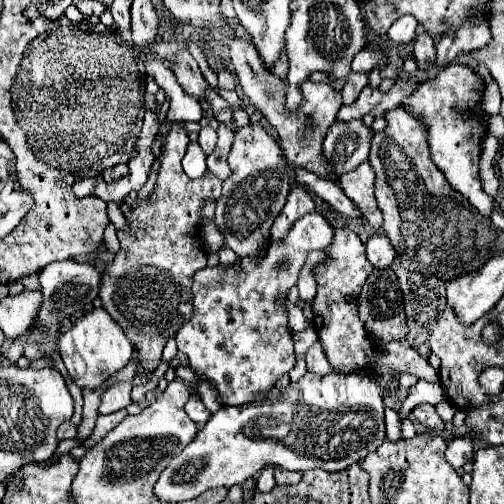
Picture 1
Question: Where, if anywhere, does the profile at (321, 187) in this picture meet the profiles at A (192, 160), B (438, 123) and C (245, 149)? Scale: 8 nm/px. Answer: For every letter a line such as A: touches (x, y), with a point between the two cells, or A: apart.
A: apart
B: apart
C: touches (291, 175)

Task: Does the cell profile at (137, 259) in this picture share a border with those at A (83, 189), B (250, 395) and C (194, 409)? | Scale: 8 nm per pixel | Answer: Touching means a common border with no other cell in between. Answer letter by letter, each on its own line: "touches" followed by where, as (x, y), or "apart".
A: apart
B: touches (191, 300)
C: apart

